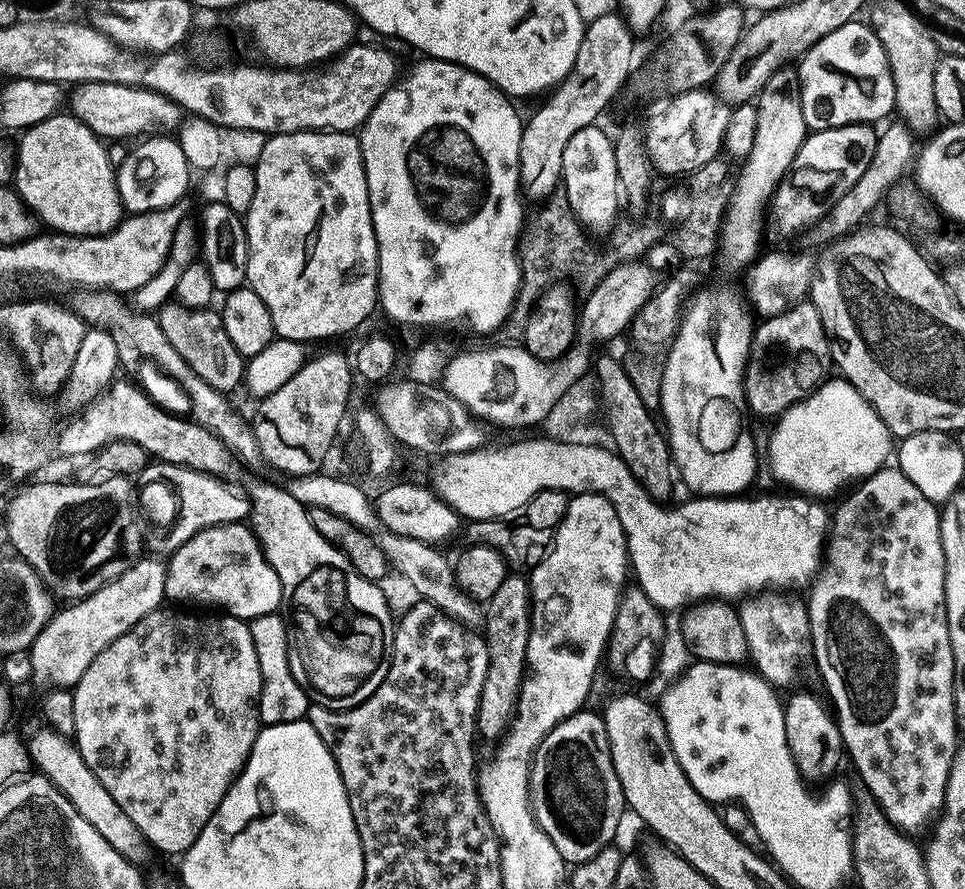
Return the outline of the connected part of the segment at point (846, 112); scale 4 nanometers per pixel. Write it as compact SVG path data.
M852 19L848 24L839 26L833 33L826 34L813 48L808 49L798 60L800 79L800 98L802 118L806 118L806 126L813 132L821 132L827 128L842 128L848 124L875 125L875 120L883 116L891 117L896 107L894 98L894 78L890 74L890 66L886 62L886 50L882 50L882 42L878 42L871 27L859 19Z

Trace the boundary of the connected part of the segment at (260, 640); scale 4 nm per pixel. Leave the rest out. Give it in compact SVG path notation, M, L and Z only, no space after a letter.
M276 614L258 616L250 624L254 646L258 650L258 666L262 666L264 679L260 691L260 723L264 726L303 720L309 715L310 696L305 685L301 681L300 685L296 681L295 674L292 673L292 664L288 661L288 632L278 617L279 615Z

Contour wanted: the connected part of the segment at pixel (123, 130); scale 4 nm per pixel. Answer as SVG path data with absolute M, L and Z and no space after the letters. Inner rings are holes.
M82 84L78 92L76 115L90 131L109 141L128 140L131 136L156 138L161 134L175 133L182 124L180 105L162 94L151 92L149 88L131 88L125 84Z

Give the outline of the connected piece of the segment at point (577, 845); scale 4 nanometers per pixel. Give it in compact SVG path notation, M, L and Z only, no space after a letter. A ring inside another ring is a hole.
M581 710L554 726L534 749L530 765L530 807L540 829L558 846L564 863L569 866L584 864L617 839L618 818L626 810L622 782L614 770L608 731L599 711Z

